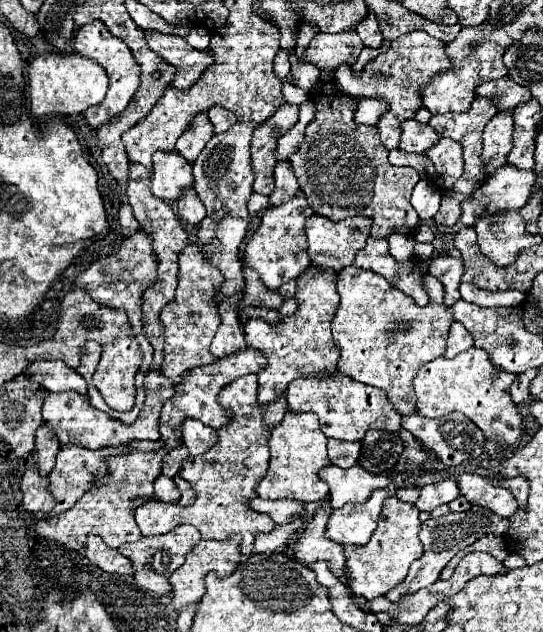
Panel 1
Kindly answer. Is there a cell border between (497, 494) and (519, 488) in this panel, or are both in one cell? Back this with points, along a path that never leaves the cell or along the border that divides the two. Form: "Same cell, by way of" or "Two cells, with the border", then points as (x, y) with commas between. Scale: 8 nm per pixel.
Two cells, with the border (507, 477), (503, 481), (503, 485), (507, 489), (510, 489), (511, 493), (513, 493), (513, 495), (515, 496), (515, 499), (518, 503), (518, 508)

